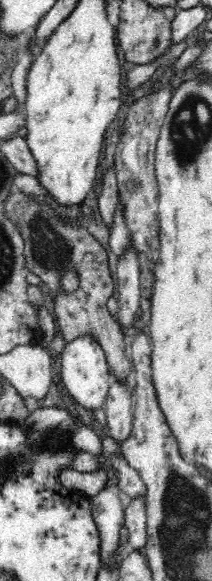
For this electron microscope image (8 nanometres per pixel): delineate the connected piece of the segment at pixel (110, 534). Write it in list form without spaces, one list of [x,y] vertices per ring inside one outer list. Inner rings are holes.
[[[108,470],[110,483],[102,493],[92,497],[91,508],[95,514],[96,525],[100,530],[100,538],[103,541],[103,564],[112,563],[113,549],[119,538],[119,529],[124,523],[122,503],[118,498],[119,487],[115,479],[115,470]]]

